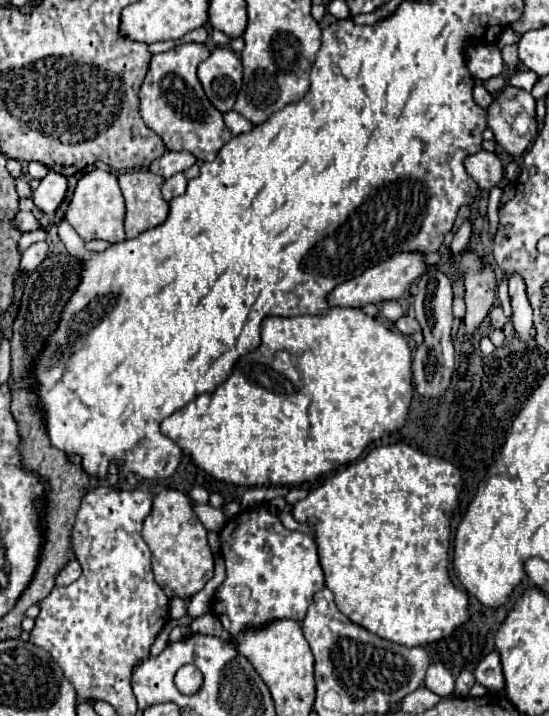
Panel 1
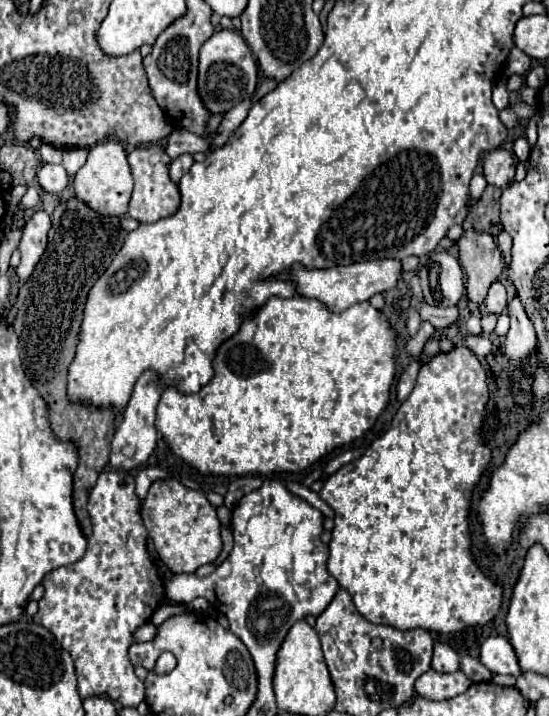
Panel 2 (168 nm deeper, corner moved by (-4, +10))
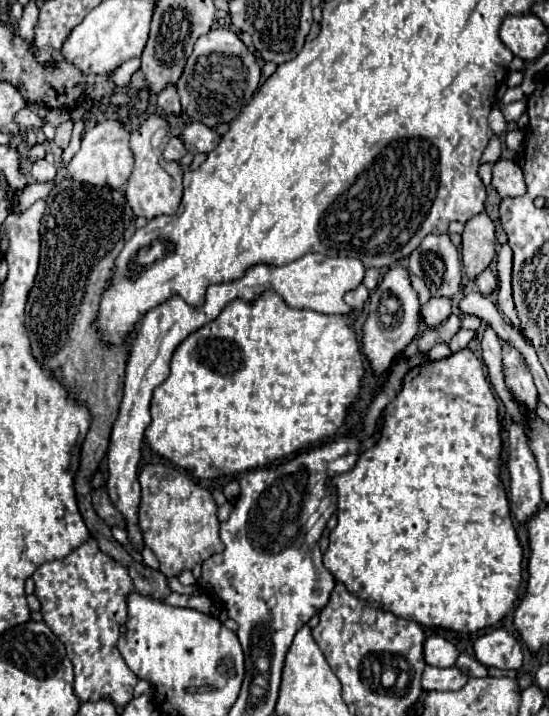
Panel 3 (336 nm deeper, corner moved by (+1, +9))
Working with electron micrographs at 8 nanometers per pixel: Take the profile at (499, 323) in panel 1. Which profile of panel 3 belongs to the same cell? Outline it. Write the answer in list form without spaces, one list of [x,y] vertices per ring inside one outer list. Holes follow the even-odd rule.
[[[485,269],[485,271],[475,279],[475,285],[477,285],[477,289],[479,289],[485,297],[489,297],[489,295],[495,291],[495,287],[497,287],[497,277],[493,275],[491,269]]]

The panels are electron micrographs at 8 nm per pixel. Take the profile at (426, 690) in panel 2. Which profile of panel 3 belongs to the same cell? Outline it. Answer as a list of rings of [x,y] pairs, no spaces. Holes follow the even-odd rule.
[[[427,665],[423,671],[421,685],[425,691],[457,691],[467,683],[467,675],[463,675],[457,667],[439,669]]]

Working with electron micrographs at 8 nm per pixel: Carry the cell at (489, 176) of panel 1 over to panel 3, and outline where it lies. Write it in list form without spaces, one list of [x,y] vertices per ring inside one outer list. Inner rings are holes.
[[[501,157],[493,165],[491,185],[497,189],[501,197],[519,197],[521,193],[525,193],[525,181],[523,181],[521,167],[515,161]]]

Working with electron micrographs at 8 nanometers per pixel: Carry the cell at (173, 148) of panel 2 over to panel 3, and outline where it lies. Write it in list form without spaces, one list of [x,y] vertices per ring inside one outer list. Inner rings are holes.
[[[199,121],[187,125],[187,127],[181,131],[179,137],[183,139],[185,149],[187,149],[189,153],[193,153],[193,155],[195,155],[195,153],[211,153],[211,151],[217,147],[217,143],[221,141],[221,137],[219,137],[213,129],[201,125]]]

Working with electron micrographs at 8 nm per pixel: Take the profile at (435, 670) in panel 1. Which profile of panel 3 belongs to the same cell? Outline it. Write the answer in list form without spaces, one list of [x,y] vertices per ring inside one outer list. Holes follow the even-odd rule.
[[[439,635],[427,637],[423,645],[423,653],[425,653],[427,665],[433,665],[433,667],[453,667],[459,655],[457,649]]]

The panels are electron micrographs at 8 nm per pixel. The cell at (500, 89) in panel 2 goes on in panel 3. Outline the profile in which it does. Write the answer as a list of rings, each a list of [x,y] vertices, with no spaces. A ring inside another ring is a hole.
[[[517,101],[517,103],[509,103],[509,105],[503,105],[499,103],[499,109],[503,113],[503,117],[507,121],[517,121],[521,117],[521,113],[525,111],[525,101]]]

